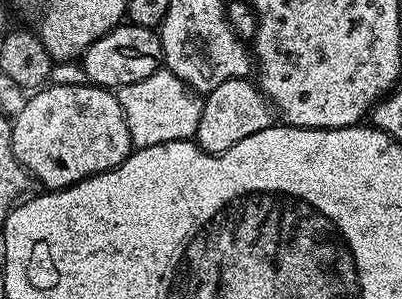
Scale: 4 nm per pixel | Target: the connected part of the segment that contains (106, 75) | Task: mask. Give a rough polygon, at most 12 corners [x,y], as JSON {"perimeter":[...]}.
{"perimeter":[[120,23],[81,58],[86,80],[118,91],[163,65],[156,30]]}

